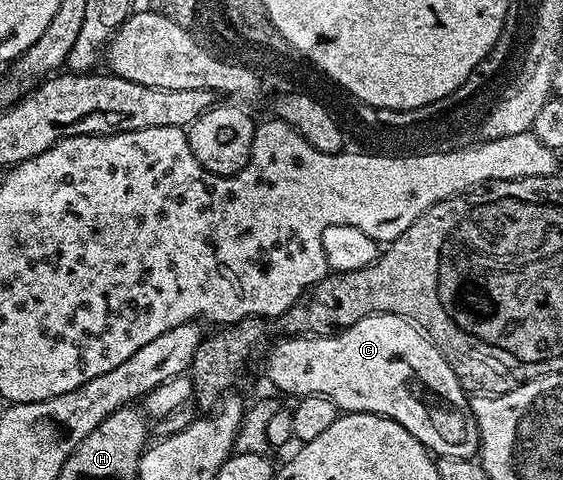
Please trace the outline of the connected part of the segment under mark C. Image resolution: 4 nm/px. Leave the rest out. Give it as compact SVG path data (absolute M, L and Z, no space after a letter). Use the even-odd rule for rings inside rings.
M369 315L332 335L282 337L266 355L266 375L272 386L293 397L323 395L337 405L339 412L366 411L394 419L435 456L473 460L479 454L478 418L474 416L471 396L433 339L402 315Z

